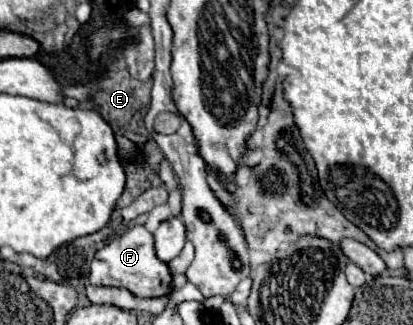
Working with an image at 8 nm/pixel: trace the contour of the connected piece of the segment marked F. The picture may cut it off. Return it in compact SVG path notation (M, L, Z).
M135 225L121 237L115 237L103 249L99 249L91 263L91 285L125 287L137 297L165 297L171 291L171 271L165 261L155 255L153 233L145 225Z

